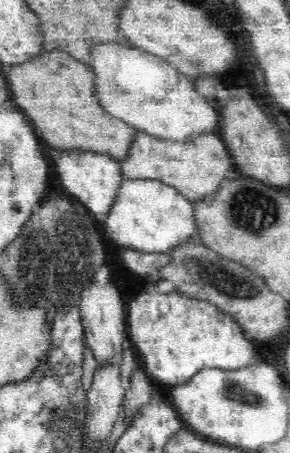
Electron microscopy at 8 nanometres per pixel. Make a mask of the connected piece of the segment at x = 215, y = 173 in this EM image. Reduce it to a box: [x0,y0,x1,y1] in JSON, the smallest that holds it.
[122,132,237,202]

